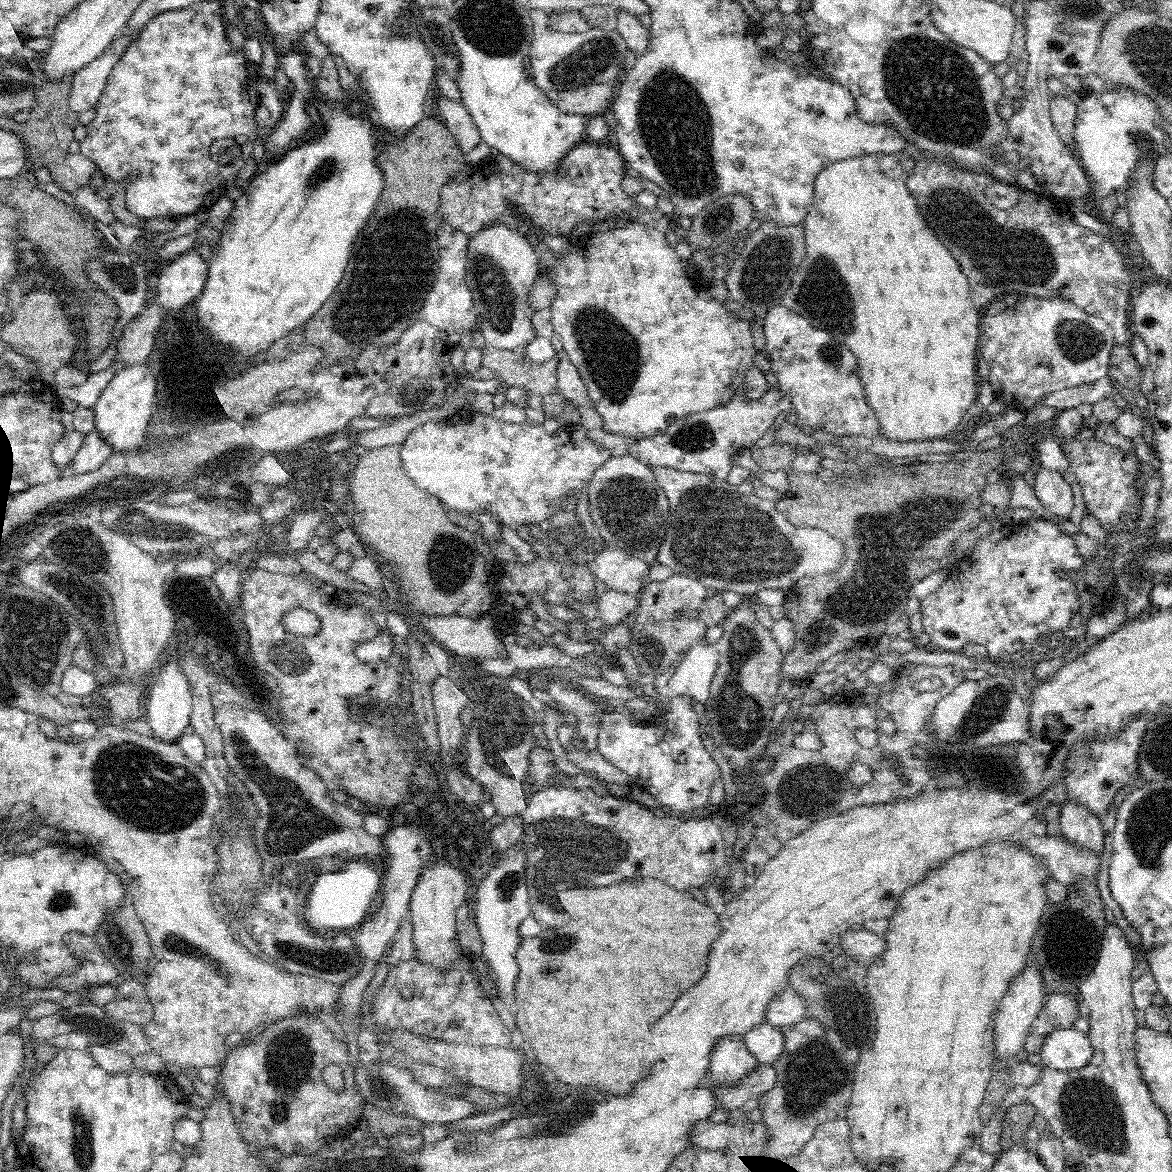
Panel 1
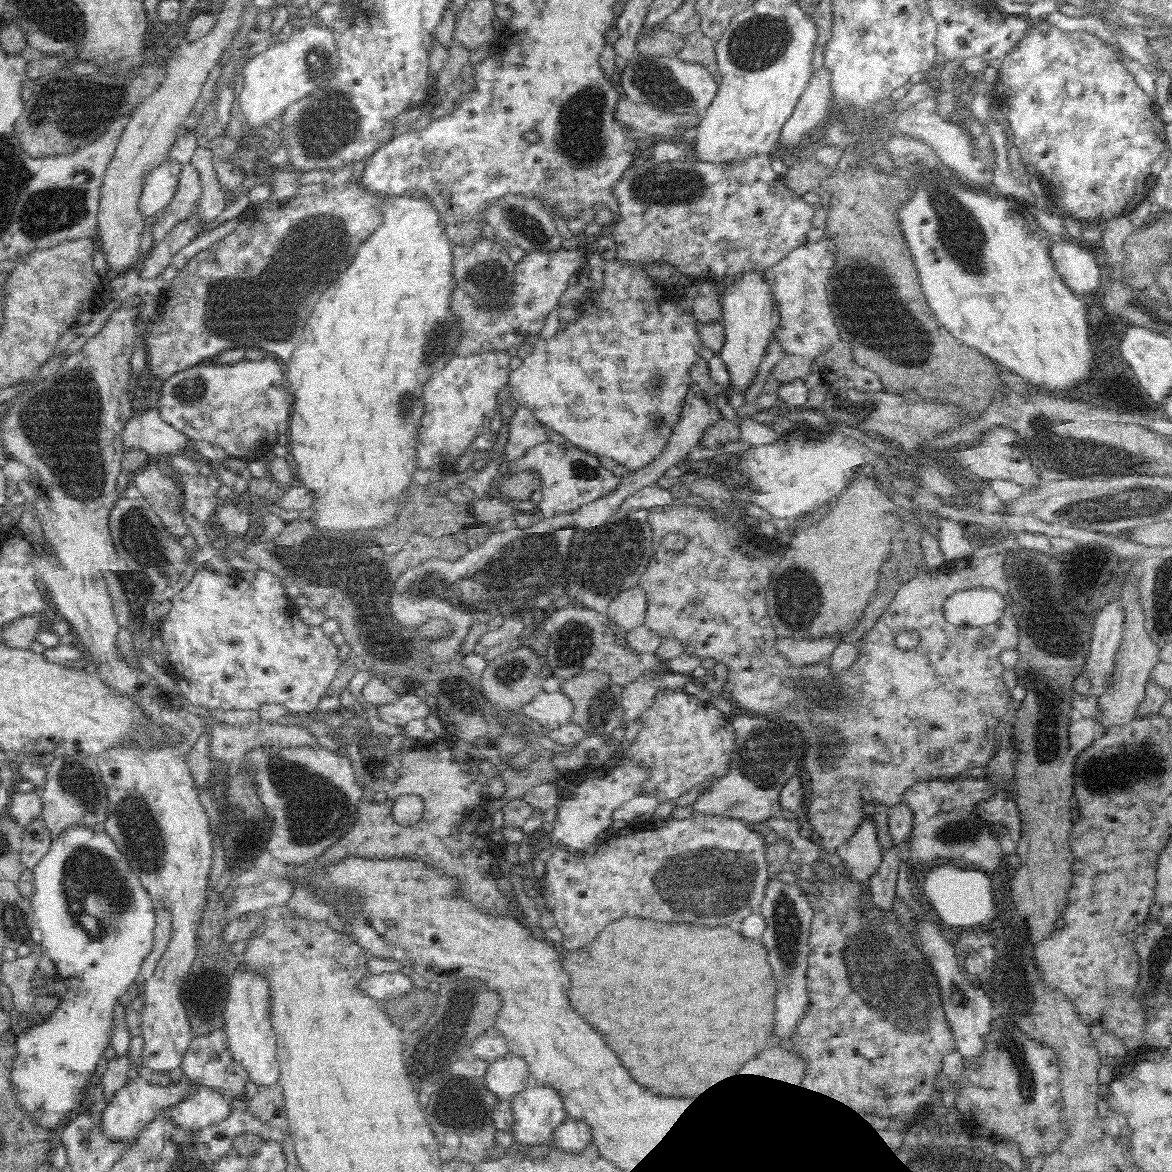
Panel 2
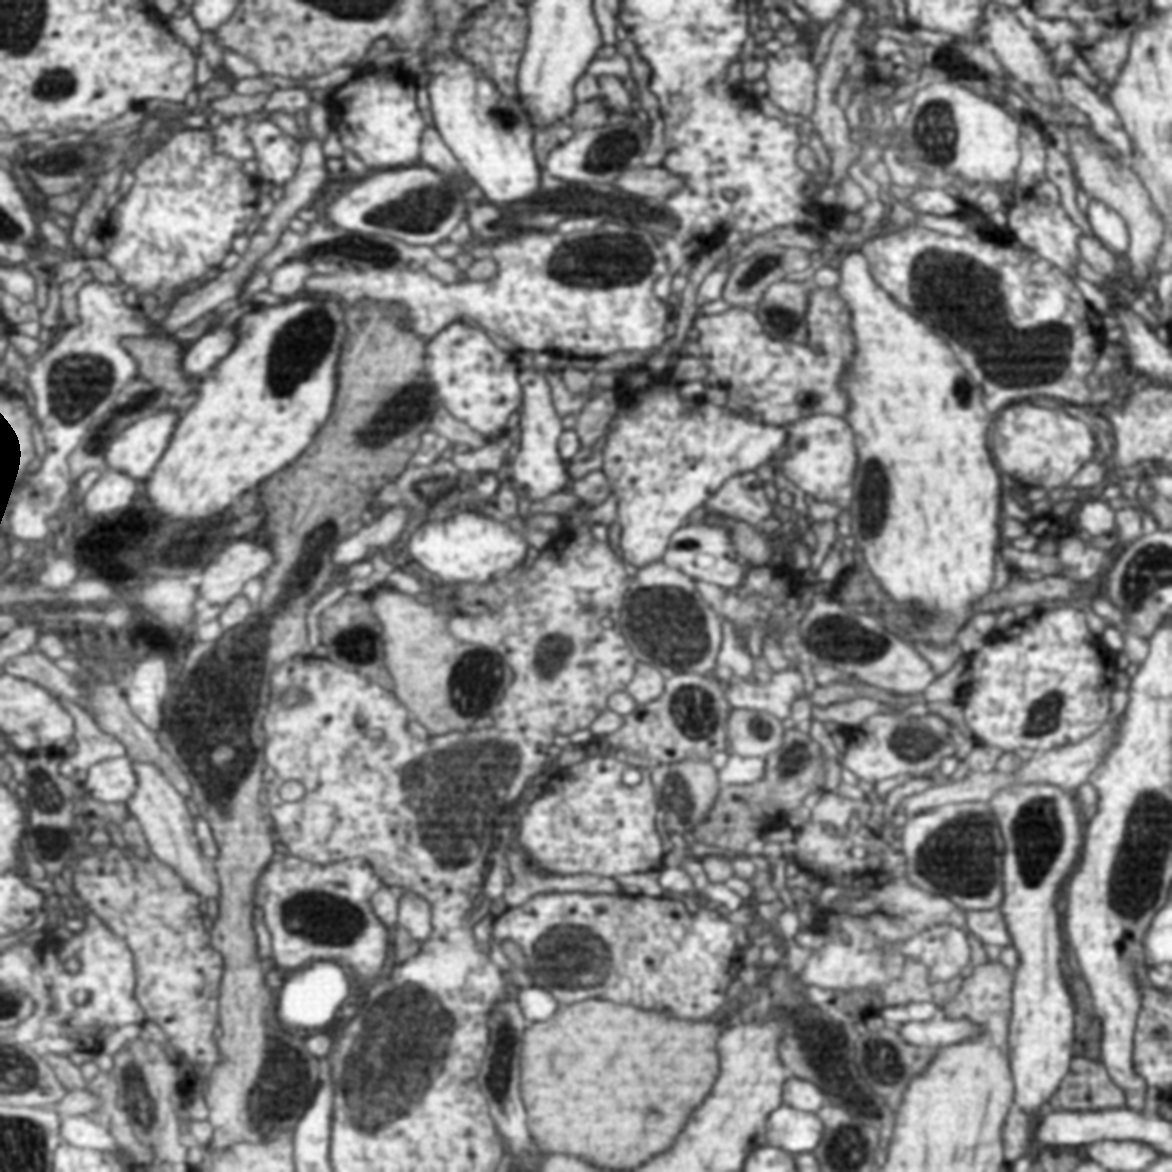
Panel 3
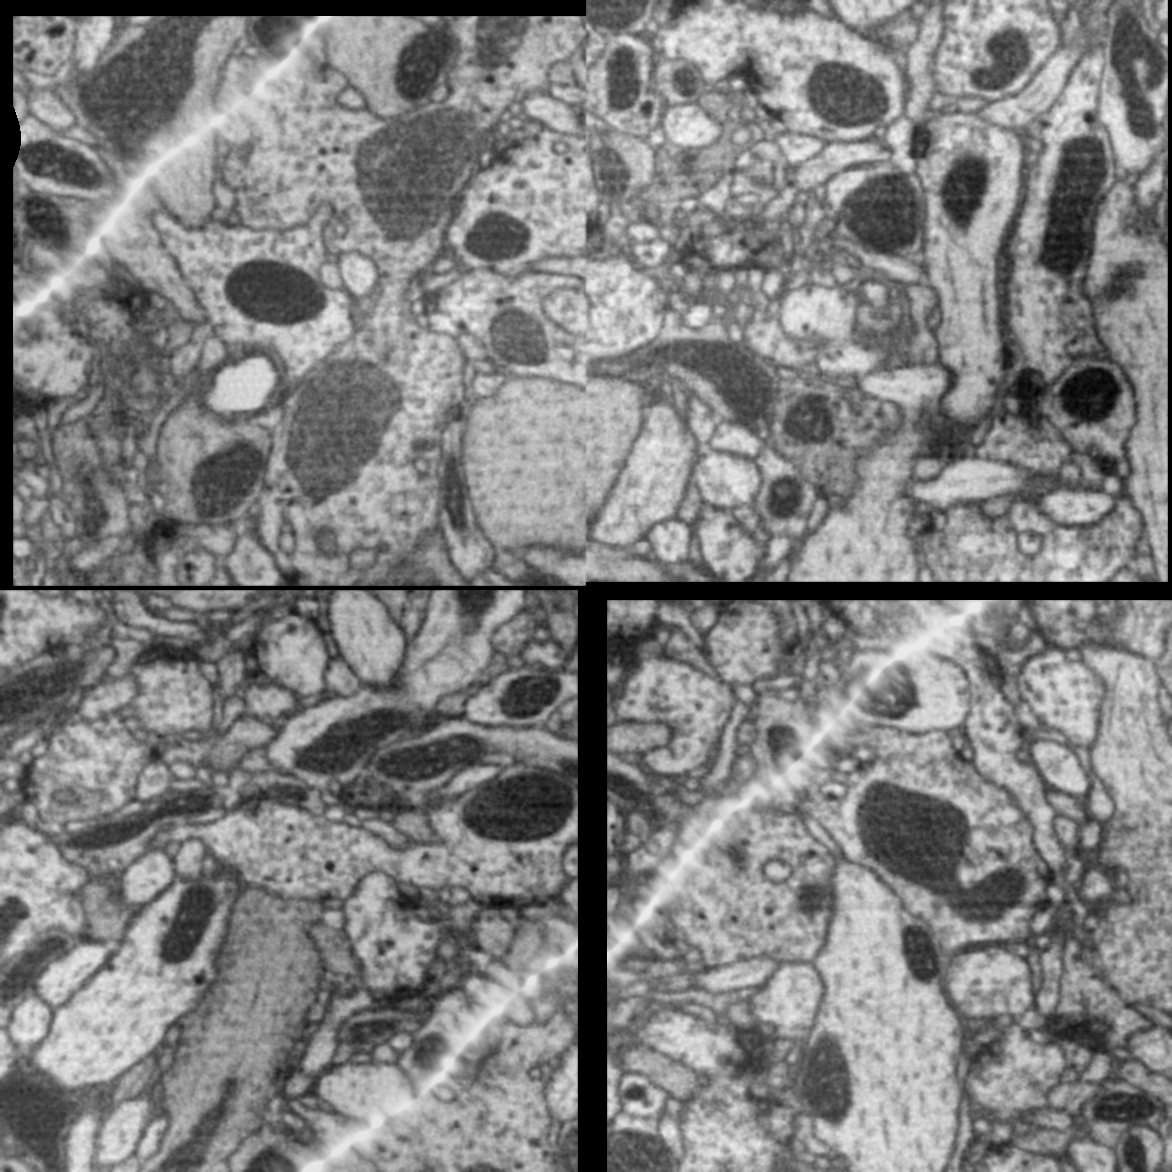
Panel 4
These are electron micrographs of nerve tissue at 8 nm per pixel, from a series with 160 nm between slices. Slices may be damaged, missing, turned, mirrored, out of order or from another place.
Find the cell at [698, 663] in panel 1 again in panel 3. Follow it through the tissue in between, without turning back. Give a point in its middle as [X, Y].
[738, 770]

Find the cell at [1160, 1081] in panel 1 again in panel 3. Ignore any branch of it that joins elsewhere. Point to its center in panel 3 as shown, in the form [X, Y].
[1071, 1129]

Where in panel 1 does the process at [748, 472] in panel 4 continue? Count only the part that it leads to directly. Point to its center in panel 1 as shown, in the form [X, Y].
[765, 1041]

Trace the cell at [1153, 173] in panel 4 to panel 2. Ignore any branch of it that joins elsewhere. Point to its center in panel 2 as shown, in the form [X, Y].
[96, 922]

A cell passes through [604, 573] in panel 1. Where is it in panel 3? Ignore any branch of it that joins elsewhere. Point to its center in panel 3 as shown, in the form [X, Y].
[647, 684]

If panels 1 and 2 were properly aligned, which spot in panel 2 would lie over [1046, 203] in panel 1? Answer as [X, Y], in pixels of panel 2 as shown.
[215, 255]

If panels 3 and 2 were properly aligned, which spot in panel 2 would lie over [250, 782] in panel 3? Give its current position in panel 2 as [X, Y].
[1023, 686]

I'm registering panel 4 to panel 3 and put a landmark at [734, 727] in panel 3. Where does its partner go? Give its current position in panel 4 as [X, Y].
[665, 84]

